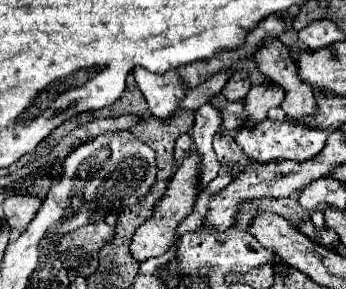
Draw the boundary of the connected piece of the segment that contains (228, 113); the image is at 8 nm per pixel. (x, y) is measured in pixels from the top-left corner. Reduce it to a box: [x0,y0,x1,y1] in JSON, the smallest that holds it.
[210,96,248,132]

